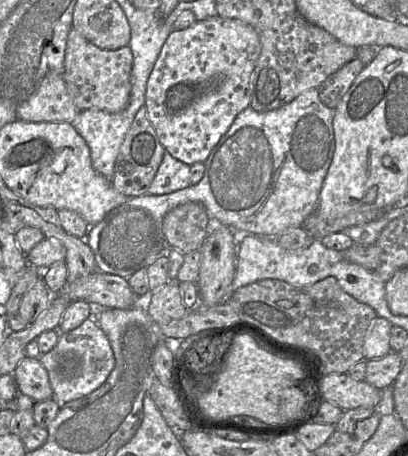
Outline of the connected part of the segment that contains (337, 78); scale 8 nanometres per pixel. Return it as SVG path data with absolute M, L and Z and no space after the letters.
M355 57L330 75L317 91L323 105L334 110L365 66Z

